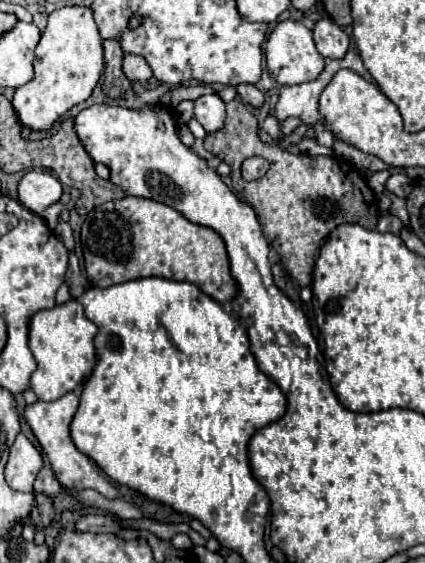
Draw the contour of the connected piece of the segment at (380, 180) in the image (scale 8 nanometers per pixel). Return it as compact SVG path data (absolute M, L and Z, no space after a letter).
M391 168L391 170L385 170L385 172L377 172L377 174L373 174L371 178L369 178L369 186L371 186L371 190L379 196L383 190L385 190L385 182L387 182L387 178L394 173L405 173L404 168Z

